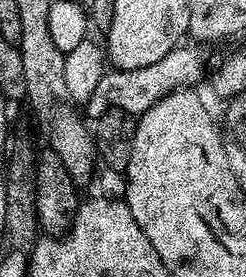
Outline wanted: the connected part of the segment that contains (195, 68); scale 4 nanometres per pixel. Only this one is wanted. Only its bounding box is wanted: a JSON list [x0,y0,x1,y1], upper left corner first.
[85,45,203,120]

